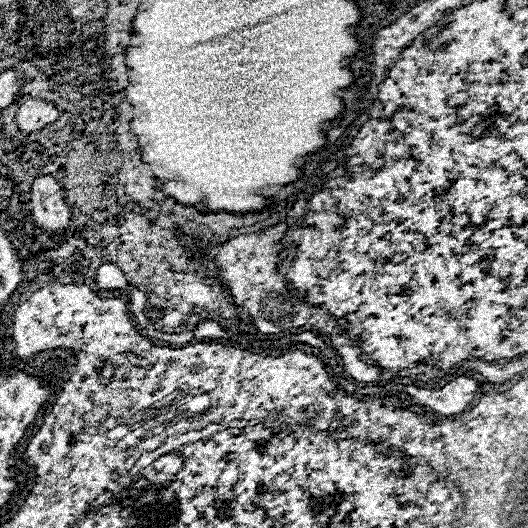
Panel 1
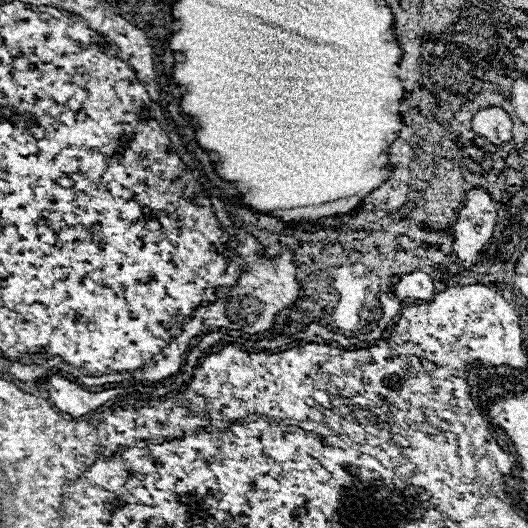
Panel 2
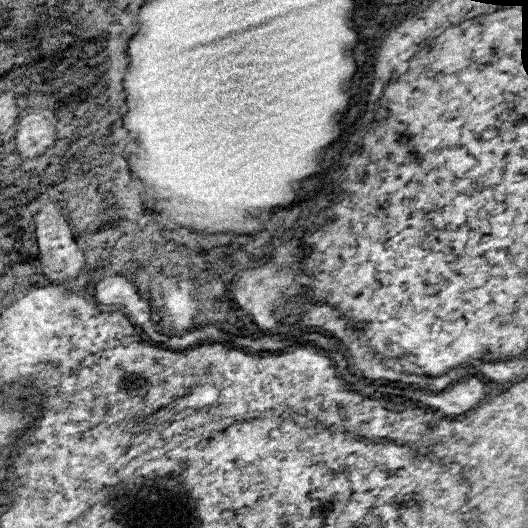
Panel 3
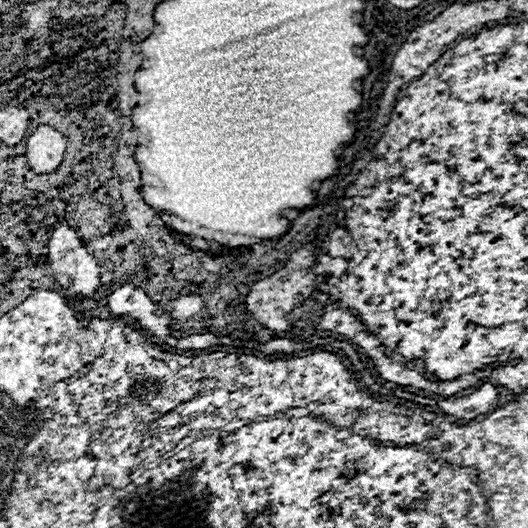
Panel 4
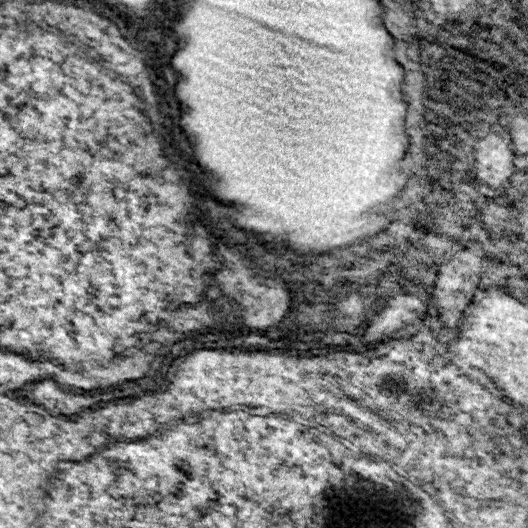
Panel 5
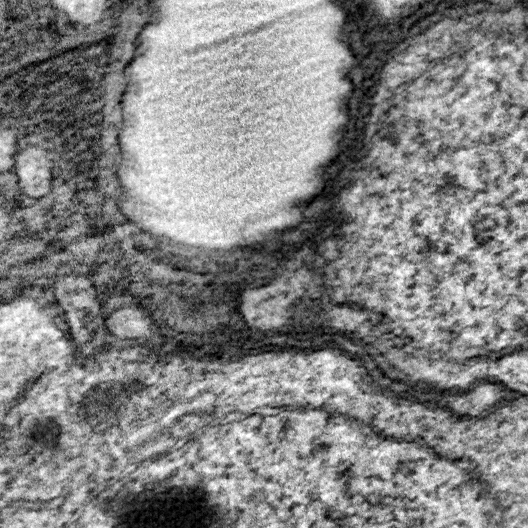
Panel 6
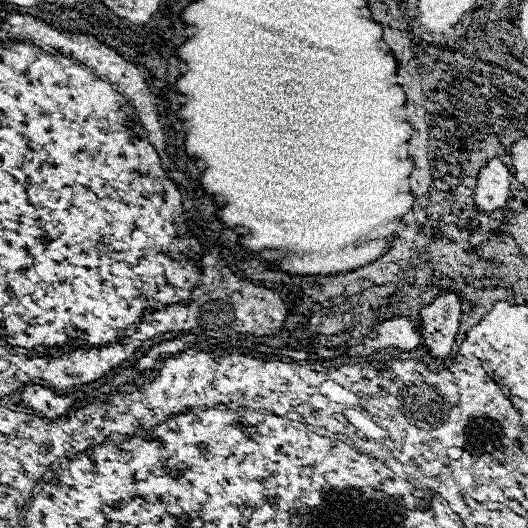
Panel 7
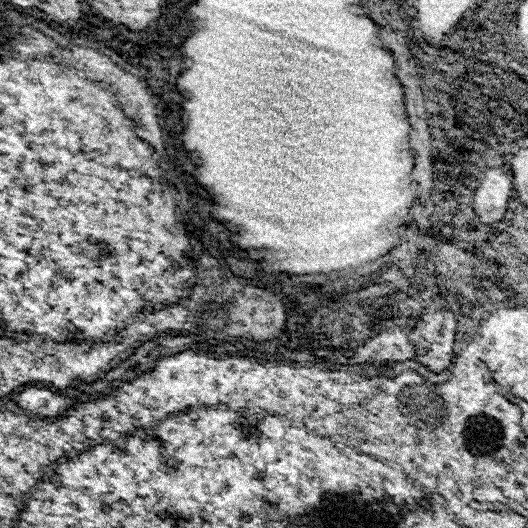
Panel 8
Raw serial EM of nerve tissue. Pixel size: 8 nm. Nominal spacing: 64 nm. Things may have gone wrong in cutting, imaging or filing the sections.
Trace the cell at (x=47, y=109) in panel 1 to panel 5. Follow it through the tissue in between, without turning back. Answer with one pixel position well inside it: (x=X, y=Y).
(x=493, y=159)

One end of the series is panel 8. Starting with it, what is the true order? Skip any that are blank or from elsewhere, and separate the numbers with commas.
8, 7, 6, 5, 4, 3, 2, 1

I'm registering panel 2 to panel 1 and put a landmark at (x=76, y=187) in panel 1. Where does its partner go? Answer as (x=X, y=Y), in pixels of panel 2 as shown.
(x=451, y=187)

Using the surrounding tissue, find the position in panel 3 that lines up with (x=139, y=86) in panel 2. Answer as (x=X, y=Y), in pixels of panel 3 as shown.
(x=388, y=86)

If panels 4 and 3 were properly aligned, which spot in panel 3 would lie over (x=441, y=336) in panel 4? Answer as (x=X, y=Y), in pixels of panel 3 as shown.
(x=431, y=332)

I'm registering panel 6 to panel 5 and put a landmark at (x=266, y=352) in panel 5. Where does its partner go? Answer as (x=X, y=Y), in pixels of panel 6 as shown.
(x=261, y=352)

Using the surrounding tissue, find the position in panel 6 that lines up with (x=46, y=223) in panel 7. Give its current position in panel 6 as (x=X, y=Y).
(x=481, y=223)

